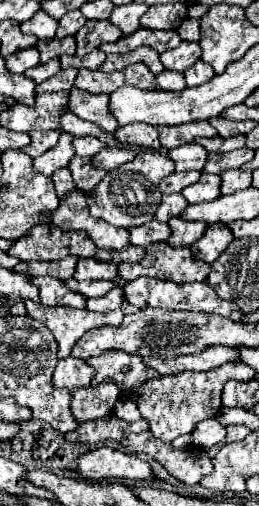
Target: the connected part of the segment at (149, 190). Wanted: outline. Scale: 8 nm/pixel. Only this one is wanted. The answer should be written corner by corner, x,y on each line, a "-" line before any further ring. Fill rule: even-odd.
156,151
138,153
134,161
108,171
106,177
94,187
94,191
86,195
90,215
104,219
106,223
112,223
116,227
126,227
126,229
152,221
162,197
158,185
170,173
174,173
174,161
168,155
162,155

